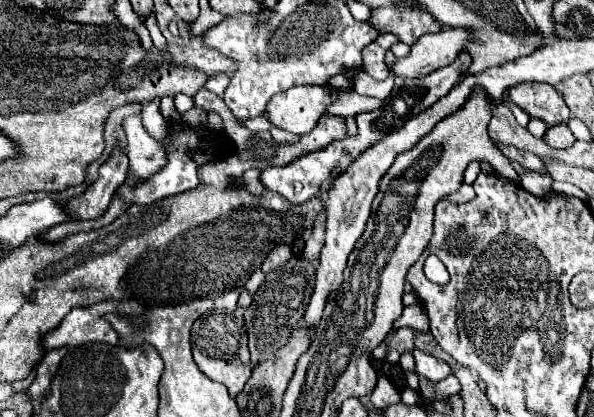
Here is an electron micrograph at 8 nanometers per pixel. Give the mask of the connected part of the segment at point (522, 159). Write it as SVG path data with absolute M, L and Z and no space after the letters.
M506 146L502 148L504 152L510 152L510 158L516 158L520 164L526 169L540 172L541 174L547 174L545 169L545 160L540 156L531 152L522 152L522 150L516 150L512 146Z

